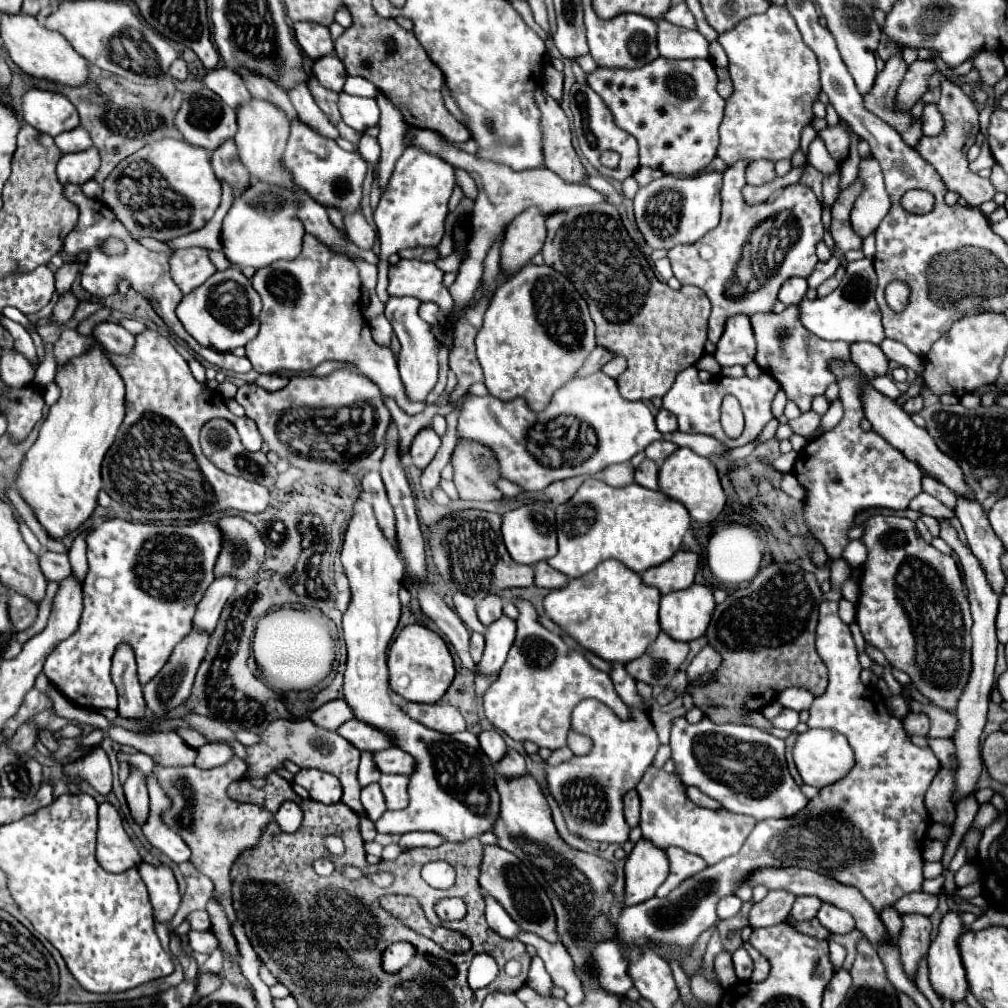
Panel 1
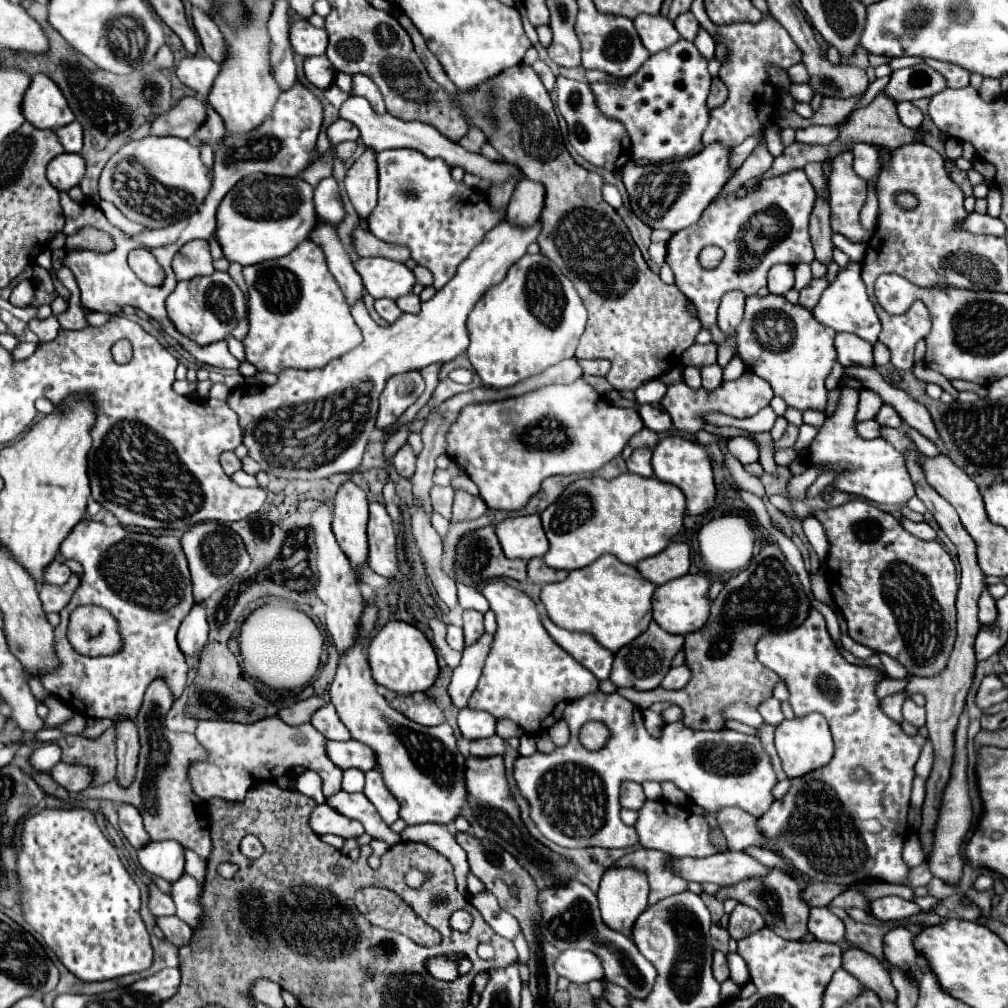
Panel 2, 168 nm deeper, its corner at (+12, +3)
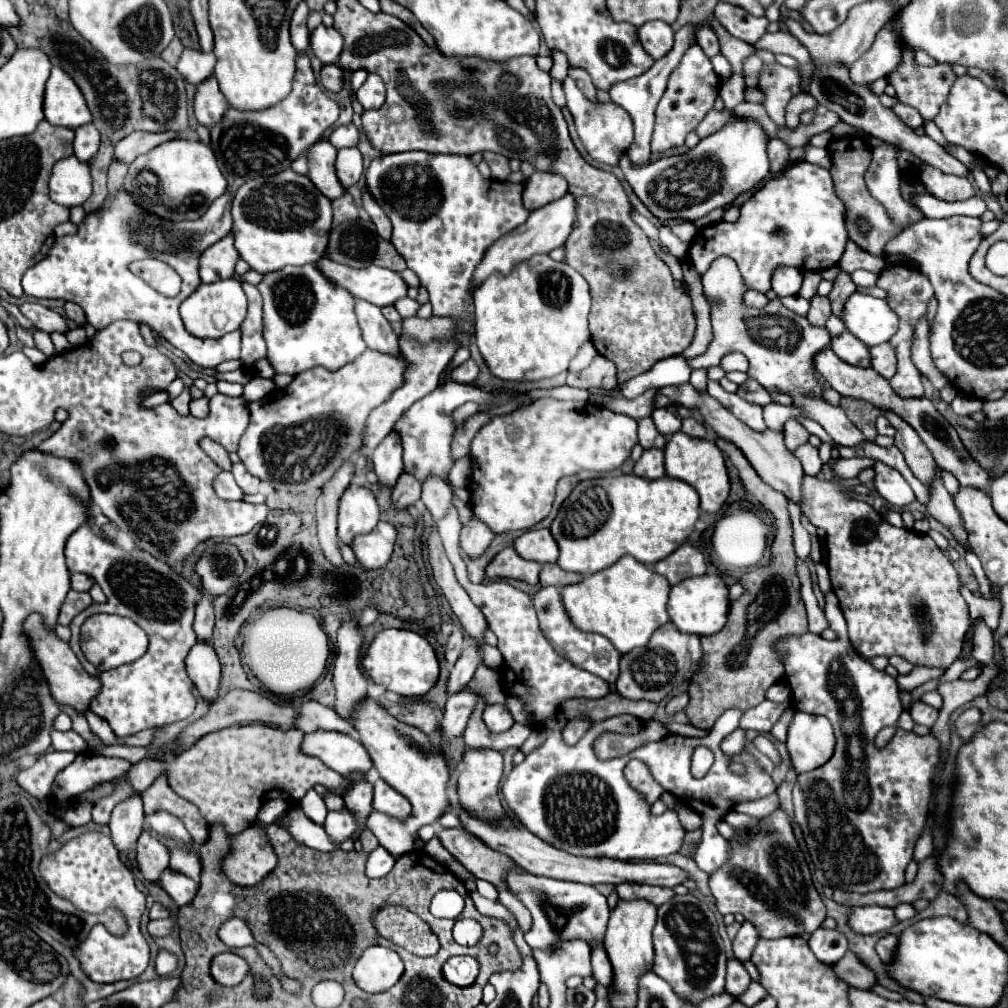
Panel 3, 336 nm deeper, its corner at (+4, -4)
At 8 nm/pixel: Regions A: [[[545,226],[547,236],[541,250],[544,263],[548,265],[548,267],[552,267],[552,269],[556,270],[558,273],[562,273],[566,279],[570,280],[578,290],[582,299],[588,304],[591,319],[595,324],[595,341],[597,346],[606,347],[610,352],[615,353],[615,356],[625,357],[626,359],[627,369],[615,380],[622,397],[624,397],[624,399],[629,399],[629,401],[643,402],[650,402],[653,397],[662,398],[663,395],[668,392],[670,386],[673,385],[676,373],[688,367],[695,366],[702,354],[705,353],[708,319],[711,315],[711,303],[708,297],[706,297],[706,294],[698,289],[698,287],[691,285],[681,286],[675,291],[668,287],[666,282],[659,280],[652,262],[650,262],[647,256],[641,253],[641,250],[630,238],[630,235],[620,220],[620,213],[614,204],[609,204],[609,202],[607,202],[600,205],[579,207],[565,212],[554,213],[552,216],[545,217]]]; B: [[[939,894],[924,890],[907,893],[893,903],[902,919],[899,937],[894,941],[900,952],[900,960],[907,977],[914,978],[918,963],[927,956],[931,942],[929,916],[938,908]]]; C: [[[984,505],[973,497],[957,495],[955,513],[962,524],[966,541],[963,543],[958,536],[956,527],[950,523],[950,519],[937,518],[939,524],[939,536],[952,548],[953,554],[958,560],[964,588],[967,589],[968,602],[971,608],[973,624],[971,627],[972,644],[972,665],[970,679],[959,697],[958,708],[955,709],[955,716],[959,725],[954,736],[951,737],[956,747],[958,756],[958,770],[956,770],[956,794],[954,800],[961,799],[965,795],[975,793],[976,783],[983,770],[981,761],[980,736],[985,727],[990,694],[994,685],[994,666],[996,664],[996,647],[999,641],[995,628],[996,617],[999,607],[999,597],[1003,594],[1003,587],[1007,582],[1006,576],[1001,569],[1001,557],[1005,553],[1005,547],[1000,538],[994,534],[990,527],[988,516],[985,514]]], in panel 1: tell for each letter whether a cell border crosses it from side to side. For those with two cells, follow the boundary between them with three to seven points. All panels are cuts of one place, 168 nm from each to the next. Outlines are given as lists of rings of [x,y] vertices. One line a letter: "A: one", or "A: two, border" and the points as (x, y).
A: one
B: two, border (900, 914), (903, 912), (919, 912), (928, 916)
C: two, border (967, 544), (981, 564), (989, 584), (1000, 594)

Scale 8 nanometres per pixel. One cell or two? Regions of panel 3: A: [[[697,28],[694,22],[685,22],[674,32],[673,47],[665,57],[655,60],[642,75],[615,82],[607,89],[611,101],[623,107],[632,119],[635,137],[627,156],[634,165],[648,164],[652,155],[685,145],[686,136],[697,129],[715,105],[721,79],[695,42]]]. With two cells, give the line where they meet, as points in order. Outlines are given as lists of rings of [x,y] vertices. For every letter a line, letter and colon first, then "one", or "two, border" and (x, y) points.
A: two, border (694, 41), (669, 74), (664, 91), (655, 106), (649, 142), (652, 154)

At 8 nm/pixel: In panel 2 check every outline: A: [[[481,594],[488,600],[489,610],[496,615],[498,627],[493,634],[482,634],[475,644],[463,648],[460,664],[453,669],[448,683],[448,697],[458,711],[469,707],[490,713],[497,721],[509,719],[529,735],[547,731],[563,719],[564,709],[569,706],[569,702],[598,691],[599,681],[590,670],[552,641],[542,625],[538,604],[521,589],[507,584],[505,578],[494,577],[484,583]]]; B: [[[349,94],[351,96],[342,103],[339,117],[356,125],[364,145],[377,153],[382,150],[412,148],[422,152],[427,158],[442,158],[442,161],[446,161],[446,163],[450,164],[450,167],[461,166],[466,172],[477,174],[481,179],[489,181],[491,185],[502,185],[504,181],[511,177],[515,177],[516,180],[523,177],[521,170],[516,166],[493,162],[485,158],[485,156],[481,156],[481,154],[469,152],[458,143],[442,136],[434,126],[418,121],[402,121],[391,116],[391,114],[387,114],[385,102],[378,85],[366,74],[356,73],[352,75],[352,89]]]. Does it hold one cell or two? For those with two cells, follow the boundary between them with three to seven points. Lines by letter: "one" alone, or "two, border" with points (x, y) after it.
A: two, border (493, 634), (483, 668), (475, 689), (468, 700), (469, 706)
B: two, border (351, 95), (363, 97), (378, 113), (385, 113)

